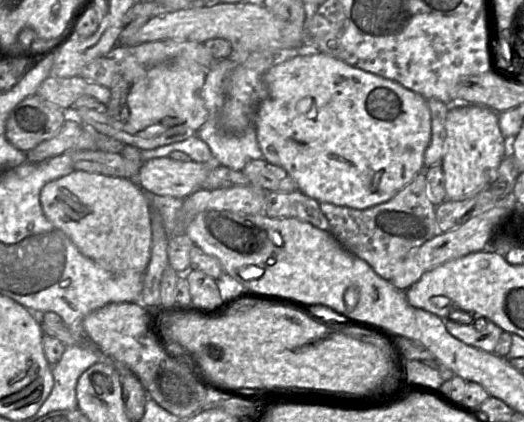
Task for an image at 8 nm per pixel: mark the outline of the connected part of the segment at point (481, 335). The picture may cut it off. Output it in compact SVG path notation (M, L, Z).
M480 317L470 324L443 319L447 331L461 342L494 353L503 329L492 321Z

